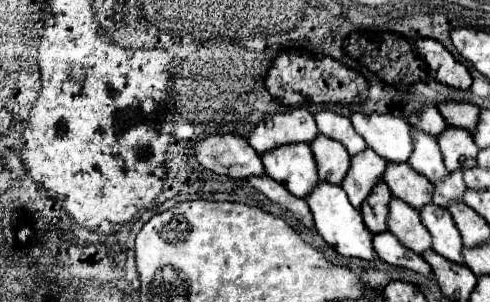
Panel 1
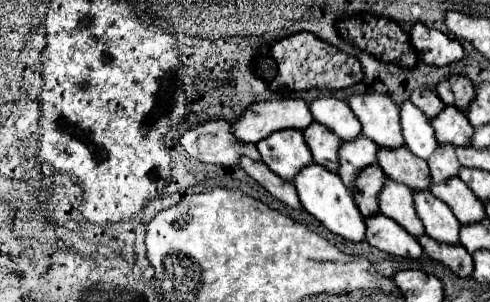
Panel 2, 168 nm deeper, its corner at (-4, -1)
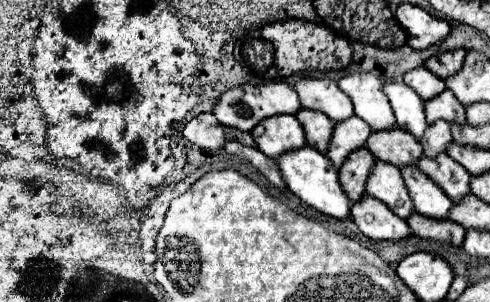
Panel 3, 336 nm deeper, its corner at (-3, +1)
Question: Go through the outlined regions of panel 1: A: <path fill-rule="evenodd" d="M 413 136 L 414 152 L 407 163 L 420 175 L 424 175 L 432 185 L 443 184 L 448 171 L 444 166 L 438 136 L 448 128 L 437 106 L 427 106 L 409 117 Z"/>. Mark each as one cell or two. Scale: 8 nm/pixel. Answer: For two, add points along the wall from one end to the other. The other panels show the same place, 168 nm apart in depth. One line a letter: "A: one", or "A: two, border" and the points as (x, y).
A: two, border (411, 128), (424, 133), (436, 138)

